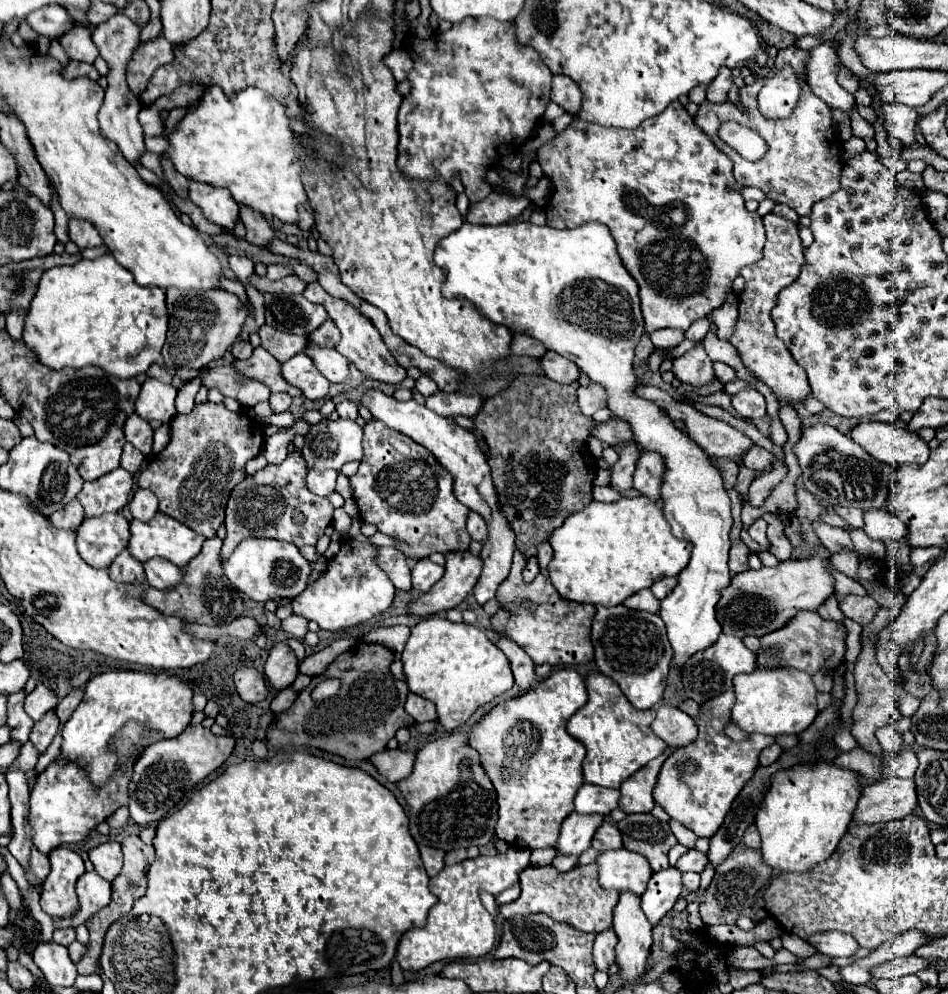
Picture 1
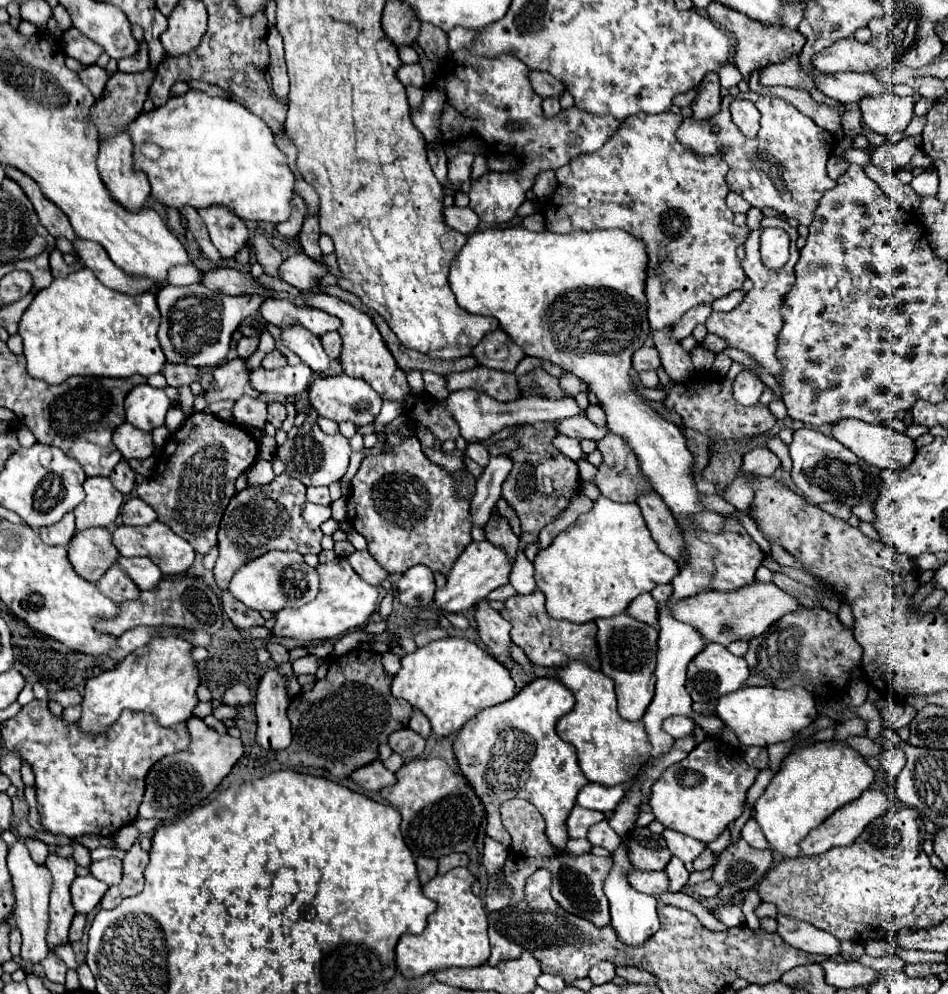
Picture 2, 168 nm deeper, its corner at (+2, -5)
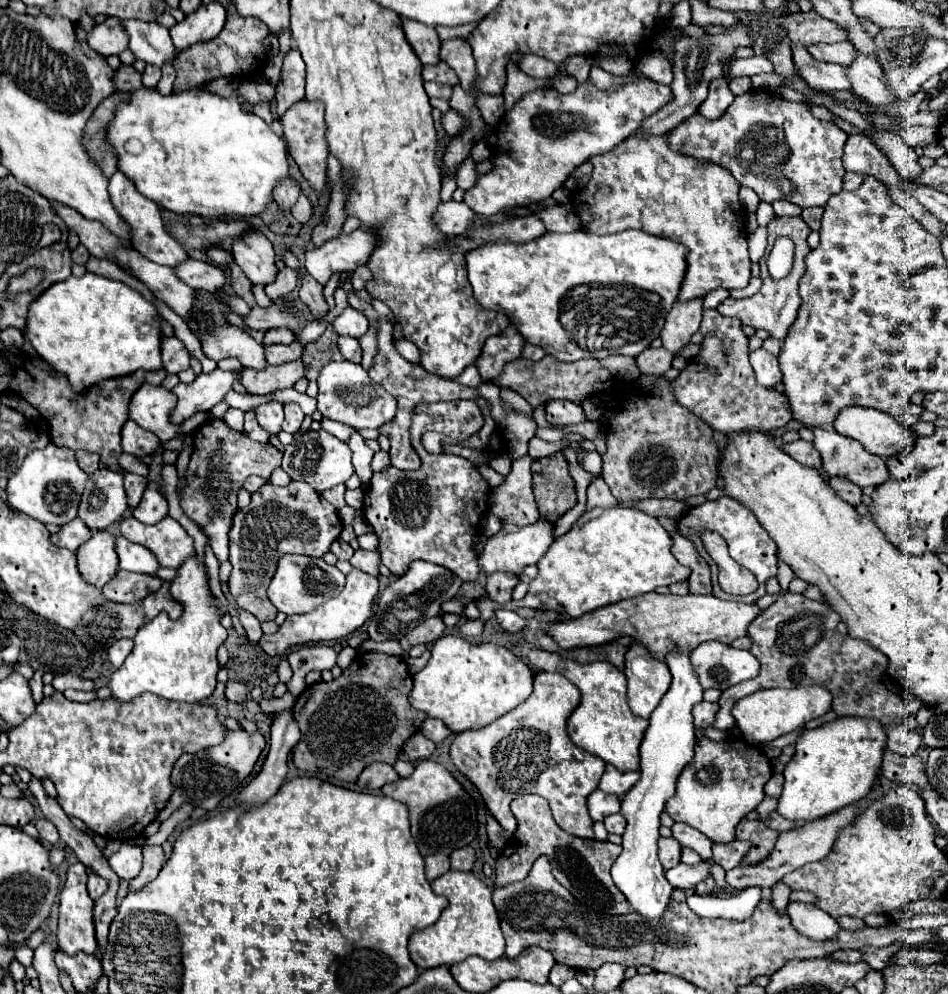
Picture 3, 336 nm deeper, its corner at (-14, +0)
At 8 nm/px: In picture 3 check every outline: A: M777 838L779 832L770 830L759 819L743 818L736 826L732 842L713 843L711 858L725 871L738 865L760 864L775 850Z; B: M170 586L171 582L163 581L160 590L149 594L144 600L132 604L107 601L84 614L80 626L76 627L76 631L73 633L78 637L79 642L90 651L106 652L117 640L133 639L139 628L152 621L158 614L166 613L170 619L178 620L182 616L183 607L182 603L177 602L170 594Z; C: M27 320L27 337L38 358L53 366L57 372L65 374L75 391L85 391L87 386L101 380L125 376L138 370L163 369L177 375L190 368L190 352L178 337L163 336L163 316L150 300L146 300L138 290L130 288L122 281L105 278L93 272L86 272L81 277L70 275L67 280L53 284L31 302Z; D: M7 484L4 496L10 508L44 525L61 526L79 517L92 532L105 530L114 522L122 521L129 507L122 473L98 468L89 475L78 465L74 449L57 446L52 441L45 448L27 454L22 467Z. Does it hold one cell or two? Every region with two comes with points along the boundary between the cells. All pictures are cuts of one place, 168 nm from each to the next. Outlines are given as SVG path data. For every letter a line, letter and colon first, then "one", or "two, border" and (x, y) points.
A: two, border (734, 839), (744, 840), (749, 843), (749, 848), (743, 855), (741, 864)
B: one
C: two, border (163, 336), (160, 341), (163, 368)
D: two, border (90, 475), (77, 507), (77, 516)

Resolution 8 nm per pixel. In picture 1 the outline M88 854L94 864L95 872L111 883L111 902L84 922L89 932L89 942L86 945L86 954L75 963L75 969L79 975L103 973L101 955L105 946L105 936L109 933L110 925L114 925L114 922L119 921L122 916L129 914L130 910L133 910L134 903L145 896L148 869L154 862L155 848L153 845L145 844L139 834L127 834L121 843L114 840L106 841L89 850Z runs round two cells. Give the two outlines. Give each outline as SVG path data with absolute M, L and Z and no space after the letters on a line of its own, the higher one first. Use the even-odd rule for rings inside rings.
M127 834L121 840L121 852L123 852L123 867L118 876L111 883L111 902L106 907L100 909L96 914L92 914L86 919L84 924L89 932L89 942L86 945L84 956L75 963L75 969L79 975L103 973L101 968L102 949L105 946L105 936L109 933L110 925L119 921L125 914L133 910L134 903L146 894L148 869L155 859L155 848L153 845L145 844L140 839L139 834Z
M106 841L88 852L89 859L94 864L95 872L100 877L112 883L123 867L123 852L118 841Z

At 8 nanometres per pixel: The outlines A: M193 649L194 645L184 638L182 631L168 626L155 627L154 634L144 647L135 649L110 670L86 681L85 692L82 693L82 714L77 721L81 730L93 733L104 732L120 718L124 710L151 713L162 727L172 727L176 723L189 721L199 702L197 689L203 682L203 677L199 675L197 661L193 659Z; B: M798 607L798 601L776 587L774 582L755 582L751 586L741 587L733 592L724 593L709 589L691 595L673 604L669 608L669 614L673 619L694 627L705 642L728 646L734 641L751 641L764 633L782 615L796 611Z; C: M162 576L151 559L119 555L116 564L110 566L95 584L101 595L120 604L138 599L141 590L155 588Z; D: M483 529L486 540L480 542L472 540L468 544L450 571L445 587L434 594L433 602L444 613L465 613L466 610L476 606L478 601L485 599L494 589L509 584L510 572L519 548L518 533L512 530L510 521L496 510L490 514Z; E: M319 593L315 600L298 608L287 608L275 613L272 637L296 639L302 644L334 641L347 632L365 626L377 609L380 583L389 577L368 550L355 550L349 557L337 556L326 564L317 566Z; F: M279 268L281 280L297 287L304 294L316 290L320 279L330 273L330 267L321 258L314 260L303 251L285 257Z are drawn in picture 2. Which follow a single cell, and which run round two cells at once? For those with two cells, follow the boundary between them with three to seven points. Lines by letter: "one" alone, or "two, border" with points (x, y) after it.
A: one
B: one
C: two, border (116, 563), (128, 576), (141, 589)
D: two, border (486, 540), (501, 546), (513, 561)
E: two, border (346, 557), (348, 565), (364, 581), (377, 587)
F: one

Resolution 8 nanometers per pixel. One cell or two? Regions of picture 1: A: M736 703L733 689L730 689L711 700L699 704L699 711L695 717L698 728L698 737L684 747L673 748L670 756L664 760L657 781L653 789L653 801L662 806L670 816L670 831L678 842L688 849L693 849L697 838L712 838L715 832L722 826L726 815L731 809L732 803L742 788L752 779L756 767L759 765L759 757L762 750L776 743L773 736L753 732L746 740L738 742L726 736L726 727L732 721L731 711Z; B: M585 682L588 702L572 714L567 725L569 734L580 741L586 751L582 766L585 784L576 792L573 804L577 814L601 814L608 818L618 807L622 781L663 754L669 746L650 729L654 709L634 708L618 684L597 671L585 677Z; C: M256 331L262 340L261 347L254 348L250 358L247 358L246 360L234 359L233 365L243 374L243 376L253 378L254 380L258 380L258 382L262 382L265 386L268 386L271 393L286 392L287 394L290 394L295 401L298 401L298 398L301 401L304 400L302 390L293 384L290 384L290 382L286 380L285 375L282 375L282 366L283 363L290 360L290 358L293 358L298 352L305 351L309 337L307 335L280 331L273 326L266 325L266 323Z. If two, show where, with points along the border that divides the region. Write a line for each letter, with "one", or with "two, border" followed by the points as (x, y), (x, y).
A: two, border (671, 819), (679, 821), (699, 836)
B: two, border (585, 783), (594, 783), (618, 789)
C: two, border (261, 347), (272, 355), (282, 363)

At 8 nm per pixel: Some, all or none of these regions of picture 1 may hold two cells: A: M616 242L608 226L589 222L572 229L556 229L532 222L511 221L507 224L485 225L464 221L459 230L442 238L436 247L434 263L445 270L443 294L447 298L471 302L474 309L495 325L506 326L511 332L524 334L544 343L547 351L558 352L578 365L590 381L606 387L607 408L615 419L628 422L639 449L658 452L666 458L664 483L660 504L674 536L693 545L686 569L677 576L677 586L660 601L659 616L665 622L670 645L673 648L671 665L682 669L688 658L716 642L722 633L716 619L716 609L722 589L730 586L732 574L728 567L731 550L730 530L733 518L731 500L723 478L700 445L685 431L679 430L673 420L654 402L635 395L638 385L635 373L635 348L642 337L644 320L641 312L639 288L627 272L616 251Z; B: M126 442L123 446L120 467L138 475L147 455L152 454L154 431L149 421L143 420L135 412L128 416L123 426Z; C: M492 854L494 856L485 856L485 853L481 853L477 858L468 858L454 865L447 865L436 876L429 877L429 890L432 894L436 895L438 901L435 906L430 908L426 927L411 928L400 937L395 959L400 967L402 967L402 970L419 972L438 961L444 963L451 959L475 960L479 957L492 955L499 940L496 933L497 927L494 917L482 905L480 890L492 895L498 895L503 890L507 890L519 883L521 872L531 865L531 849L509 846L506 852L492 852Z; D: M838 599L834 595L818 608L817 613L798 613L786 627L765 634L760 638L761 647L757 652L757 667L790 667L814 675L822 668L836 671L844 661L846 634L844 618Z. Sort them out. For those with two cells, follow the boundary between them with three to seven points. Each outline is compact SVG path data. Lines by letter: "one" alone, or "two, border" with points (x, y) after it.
A: one
B: two, border (126, 441), (132, 443), (146, 455)
C: one
D: two, border (816, 613), (825, 619), (842, 625)

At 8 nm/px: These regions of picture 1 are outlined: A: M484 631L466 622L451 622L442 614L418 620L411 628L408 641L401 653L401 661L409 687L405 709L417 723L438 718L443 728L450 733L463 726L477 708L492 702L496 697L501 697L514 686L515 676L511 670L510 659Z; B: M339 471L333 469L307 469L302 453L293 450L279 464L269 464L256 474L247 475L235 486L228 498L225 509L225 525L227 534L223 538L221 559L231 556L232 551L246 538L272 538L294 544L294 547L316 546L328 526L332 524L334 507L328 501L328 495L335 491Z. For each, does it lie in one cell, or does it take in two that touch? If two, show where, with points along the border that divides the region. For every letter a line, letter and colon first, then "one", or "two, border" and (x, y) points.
A: two, border (409, 692), (417, 693), (429, 699), (435, 706), (437, 717)
B: two, border (307, 469), (304, 477), (306, 486), (313, 493), (326, 497)

